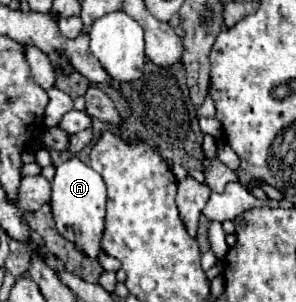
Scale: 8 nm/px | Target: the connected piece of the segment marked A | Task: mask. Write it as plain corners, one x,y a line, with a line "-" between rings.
70,158
56,166
56,174
52,178
50,208
60,236
70,240
86,256
96,258
106,272
116,272
120,268
120,262
114,256
108,256
102,248
106,220
106,184
98,172
94,172
88,164
80,162
78,158

